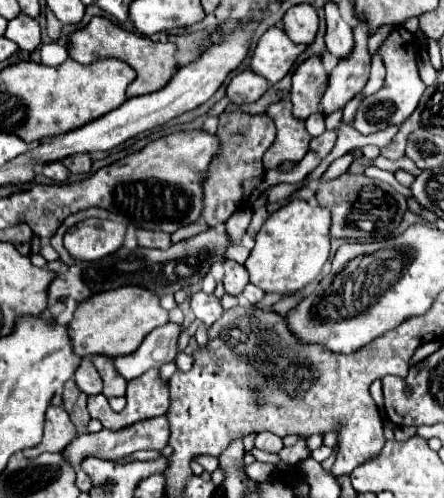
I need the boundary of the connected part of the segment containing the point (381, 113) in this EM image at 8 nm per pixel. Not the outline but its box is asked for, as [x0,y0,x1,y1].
[354,27,426,135]

